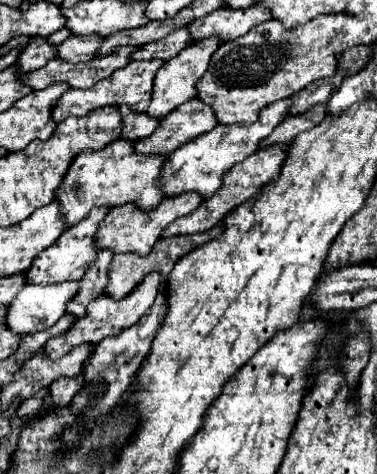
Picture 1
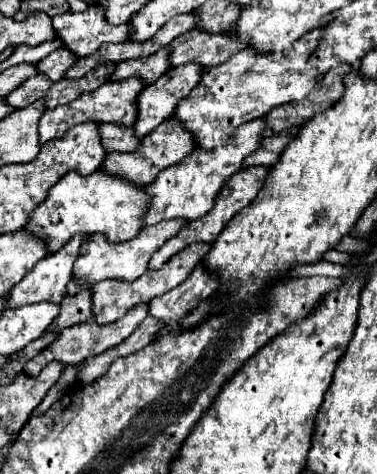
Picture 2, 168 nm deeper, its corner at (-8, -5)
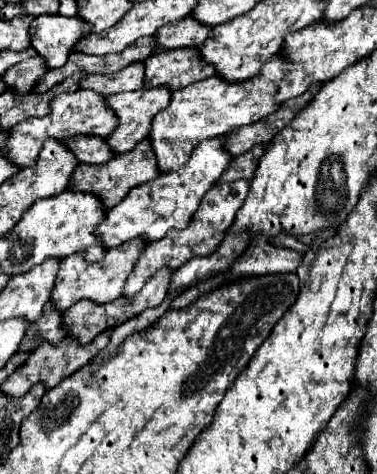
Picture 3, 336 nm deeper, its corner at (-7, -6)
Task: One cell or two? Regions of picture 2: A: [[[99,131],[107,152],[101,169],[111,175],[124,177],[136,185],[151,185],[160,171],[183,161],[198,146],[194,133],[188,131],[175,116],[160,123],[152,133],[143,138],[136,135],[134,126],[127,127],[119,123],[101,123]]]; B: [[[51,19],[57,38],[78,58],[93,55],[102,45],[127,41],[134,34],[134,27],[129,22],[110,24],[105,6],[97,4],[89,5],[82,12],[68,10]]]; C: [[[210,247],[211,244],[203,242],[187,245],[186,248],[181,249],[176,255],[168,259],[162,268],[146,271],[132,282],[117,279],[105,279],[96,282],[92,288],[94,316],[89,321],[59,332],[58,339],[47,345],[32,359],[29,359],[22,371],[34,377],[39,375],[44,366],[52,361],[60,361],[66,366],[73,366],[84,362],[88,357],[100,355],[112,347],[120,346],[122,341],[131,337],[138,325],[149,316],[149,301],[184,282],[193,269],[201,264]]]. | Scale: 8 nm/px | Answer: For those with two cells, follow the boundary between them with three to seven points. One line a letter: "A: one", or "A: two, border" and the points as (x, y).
A: two, border (142, 138), (139, 144), (131, 151), (114, 150), (107, 152)
B: one
C: two, border (148, 303), (139, 302), (123, 316), (103, 324), (98, 323), (94, 315)

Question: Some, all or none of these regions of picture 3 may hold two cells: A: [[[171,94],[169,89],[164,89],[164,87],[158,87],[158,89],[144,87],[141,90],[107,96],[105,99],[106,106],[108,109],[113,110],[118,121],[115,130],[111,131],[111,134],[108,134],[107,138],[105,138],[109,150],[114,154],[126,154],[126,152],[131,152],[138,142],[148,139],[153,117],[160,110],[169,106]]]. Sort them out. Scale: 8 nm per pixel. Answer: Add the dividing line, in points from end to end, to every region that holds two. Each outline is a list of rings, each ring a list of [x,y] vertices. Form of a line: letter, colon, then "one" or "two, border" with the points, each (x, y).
A: one

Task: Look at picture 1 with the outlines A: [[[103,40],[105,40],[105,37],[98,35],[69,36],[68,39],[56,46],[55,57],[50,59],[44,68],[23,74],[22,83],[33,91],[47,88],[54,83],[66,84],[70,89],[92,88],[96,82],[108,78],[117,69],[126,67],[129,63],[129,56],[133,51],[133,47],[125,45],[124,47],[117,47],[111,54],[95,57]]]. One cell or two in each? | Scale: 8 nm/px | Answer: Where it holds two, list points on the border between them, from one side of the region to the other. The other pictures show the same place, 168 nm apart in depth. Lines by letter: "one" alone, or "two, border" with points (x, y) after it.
A: two, border (95, 57), (88, 61), (77, 63), (69, 63), (55, 58)

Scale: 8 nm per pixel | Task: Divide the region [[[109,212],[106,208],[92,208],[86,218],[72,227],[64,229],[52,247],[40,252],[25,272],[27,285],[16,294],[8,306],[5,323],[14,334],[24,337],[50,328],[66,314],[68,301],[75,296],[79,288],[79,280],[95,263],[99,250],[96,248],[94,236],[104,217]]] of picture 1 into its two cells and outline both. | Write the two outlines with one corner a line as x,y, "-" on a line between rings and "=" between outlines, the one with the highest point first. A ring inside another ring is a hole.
92,208
86,218
80,220
72,227
64,229
52,247
40,252
39,256
32,261
31,267
25,272
27,284
44,285
61,284
68,281
79,281
84,273
95,263
99,250
96,248
94,236
104,217
109,212
106,208
=
79,281
50,284
49,286
25,285
8,306
5,319
8,330
24,337
26,334
34,334
54,326
67,313
66,305
75,296
78,288

